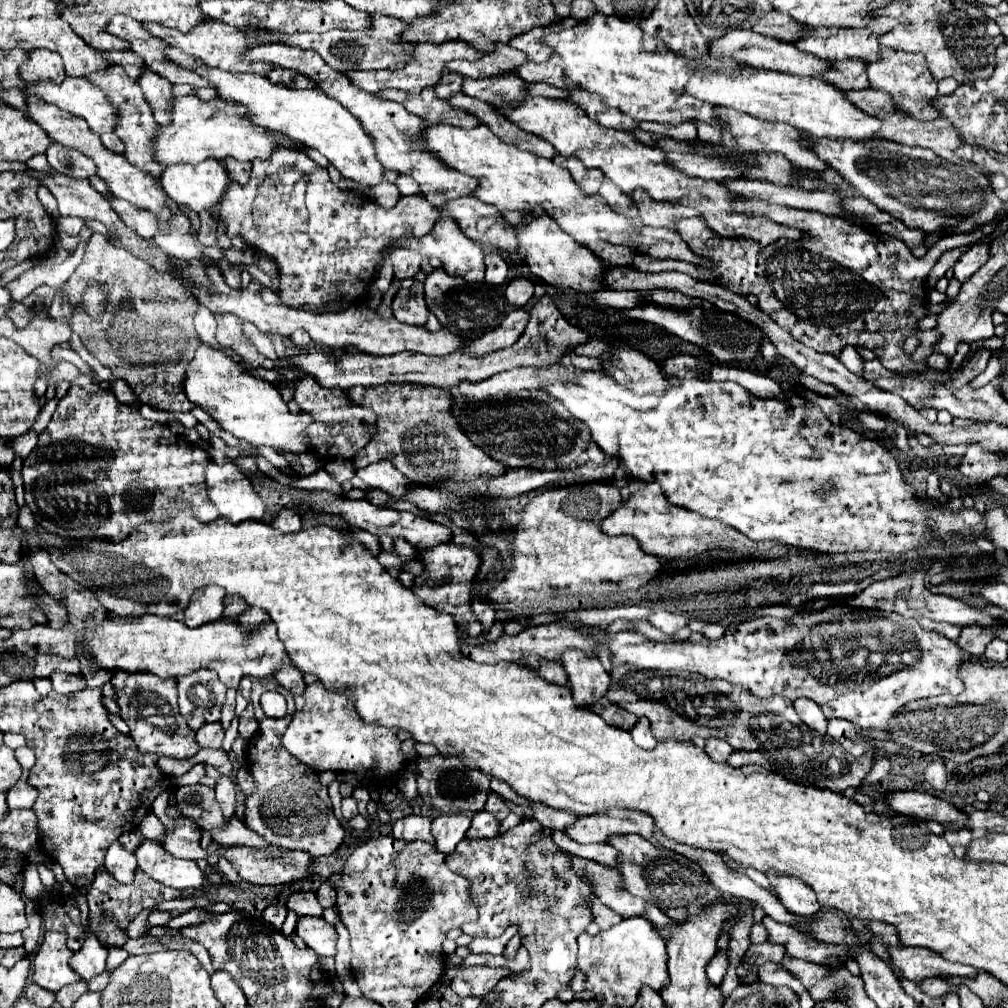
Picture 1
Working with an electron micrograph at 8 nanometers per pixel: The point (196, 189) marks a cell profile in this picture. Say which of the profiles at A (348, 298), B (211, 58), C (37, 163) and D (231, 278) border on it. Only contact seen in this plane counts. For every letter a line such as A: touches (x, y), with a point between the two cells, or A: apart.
A: touches (222, 194)
B: apart
C: apart
D: apart

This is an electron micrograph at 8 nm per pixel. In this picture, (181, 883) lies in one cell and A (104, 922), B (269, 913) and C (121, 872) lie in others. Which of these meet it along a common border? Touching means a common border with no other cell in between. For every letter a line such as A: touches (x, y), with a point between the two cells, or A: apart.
A: touches (157, 881)
B: apart
C: touches (136, 859)

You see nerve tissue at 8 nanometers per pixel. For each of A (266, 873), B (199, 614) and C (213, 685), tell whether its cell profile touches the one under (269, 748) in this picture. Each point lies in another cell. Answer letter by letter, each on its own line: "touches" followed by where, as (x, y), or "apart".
A: touches (293, 850)
B: apart
C: apart

